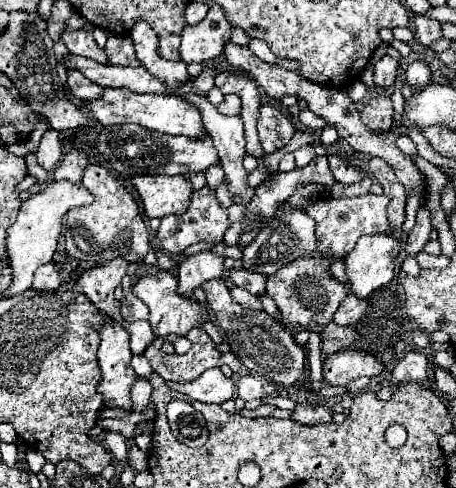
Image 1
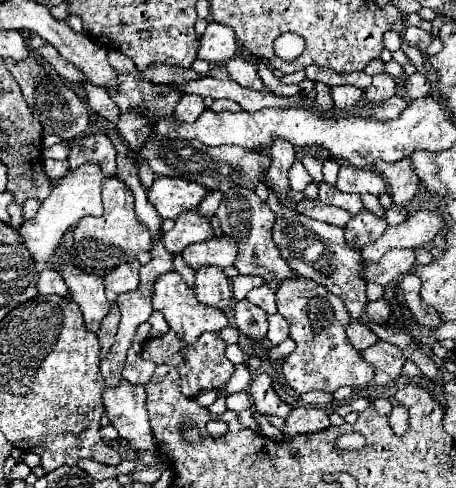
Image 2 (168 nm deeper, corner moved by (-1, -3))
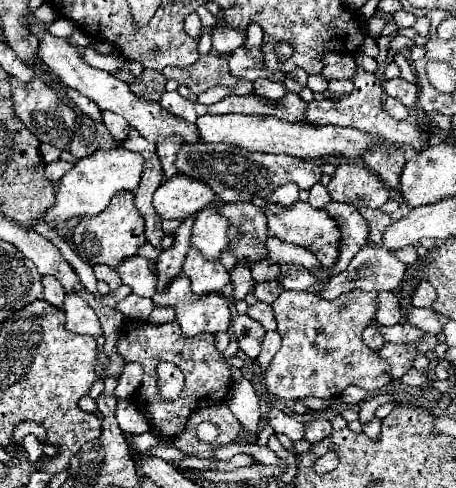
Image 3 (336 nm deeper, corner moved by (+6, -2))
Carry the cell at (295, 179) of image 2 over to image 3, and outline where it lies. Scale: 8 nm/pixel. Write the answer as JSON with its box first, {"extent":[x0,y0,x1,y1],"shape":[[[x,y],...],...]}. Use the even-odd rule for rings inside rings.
{"extent":[266,184,298,206],"shape":[[[288,184],[288,186],[280,186],[276,192],[272,192],[268,198],[266,198],[266,206],[272,206],[272,204],[282,204],[282,206],[290,206],[298,200],[298,190],[296,186]]]}

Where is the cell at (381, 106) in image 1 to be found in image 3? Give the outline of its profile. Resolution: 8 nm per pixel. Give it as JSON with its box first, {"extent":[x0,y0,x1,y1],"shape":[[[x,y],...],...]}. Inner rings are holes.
{"extent":[382,98,408,120],"shape":[[[384,98],[382,102],[384,110],[394,118],[394,120],[406,120],[408,118],[408,108],[398,100],[398,98]]]}

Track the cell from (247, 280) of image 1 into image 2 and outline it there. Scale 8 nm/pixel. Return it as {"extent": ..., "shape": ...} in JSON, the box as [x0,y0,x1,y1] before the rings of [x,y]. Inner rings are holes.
{"extent":[247,285,277,313],"shape":[[[261,285],[257,289],[251,289],[247,293],[247,299],[251,303],[255,303],[257,307],[261,307],[263,311],[267,311],[267,313],[275,313],[277,311],[277,307],[275,307],[275,291],[269,289],[267,285]]]}

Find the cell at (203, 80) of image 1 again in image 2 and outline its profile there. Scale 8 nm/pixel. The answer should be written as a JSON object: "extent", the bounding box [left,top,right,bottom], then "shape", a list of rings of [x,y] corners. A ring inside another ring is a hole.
{"extent":[175,95,205,123],"shape":[[[183,95],[175,107],[175,115],[179,115],[179,119],[183,119],[185,123],[191,123],[203,113],[203,109],[205,101],[201,95]]]}

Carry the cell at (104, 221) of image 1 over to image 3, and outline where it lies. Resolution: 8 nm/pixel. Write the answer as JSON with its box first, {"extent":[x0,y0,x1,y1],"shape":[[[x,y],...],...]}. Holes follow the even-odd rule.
{"extent":[72,190,146,268],"shape":[[[124,190],[120,194],[114,194],[112,202],[108,204],[108,208],[104,212],[96,214],[92,218],[80,220],[80,224],[74,230],[72,240],[74,240],[74,252],[90,266],[106,264],[110,268],[116,268],[126,258],[134,256],[138,252],[138,248],[146,244],[146,236],[144,236],[144,218],[134,206],[132,192]]]}

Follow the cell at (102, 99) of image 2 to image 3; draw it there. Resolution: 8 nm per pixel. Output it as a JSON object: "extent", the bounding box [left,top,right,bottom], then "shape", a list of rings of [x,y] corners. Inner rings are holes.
{"extent":[102,112,130,142],"shape":[[[102,112],[102,120],[106,124],[106,128],[110,130],[110,134],[120,142],[124,138],[128,138],[130,134],[130,126],[128,122],[124,122],[124,118],[120,118],[118,114],[110,114],[110,112]]]}

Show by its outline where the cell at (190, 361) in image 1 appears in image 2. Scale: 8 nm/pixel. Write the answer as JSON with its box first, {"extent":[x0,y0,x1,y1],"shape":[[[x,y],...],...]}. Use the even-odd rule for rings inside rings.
{"extent":[141,331,235,397],"shape":[[[167,331],[161,337],[147,339],[141,355],[151,359],[157,365],[175,365],[179,371],[179,385],[183,395],[195,397],[201,389],[221,389],[235,371],[235,365],[225,357],[225,343],[217,333],[203,333],[195,343],[183,343],[173,331]]]}

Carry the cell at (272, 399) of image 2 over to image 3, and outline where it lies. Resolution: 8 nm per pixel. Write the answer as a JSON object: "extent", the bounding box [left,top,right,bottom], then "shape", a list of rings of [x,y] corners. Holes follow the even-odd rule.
{"extent":[268,408,304,442],"shape":[[[272,408],[268,414],[268,422],[276,434],[286,434],[292,442],[300,442],[304,436],[304,422],[300,422],[298,418],[292,418],[280,410]]]}

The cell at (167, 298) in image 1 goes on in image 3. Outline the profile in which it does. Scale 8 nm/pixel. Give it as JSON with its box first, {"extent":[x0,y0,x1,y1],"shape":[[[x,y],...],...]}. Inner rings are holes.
{"extent":[152,274,232,336],"shape":[[[184,274],[176,276],[170,284],[168,284],[168,290],[164,294],[154,294],[152,296],[154,304],[164,304],[164,306],[174,306],[176,310],[176,320],[180,322],[182,326],[182,334],[184,336],[196,336],[200,332],[210,332],[210,334],[216,334],[216,332],[226,332],[230,328],[230,322],[232,322],[232,314],[230,314],[230,306],[228,306],[228,300],[222,296],[222,294],[194,294],[192,288],[190,288],[190,282]]]}

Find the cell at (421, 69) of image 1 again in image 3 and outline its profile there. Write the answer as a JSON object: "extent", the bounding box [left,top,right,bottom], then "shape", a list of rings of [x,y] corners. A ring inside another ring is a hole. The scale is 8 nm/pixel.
{"extent":[384,78,418,108],"shape":[[[394,78],[394,80],[386,80],[384,82],[384,92],[388,96],[394,96],[398,98],[400,102],[404,102],[404,106],[412,108],[418,100],[418,86],[416,84],[410,84],[402,78]]]}

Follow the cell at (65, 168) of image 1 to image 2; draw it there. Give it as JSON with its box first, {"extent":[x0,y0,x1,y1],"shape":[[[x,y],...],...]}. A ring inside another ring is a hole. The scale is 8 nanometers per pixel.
{"extent":[67,133,115,175],"shape":[[[103,133],[83,137],[79,143],[75,143],[67,161],[71,171],[83,163],[97,163],[105,175],[115,175],[115,147]]]}

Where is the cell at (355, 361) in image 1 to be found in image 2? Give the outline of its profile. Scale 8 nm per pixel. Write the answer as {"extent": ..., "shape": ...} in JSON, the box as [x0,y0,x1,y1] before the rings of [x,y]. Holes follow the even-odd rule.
{"extent":[361,341,405,385],"shape":[[[377,341],[375,345],[361,351],[361,355],[375,369],[375,377],[371,385],[385,385],[393,381],[401,373],[401,367],[405,363],[401,349],[387,341]]]}

